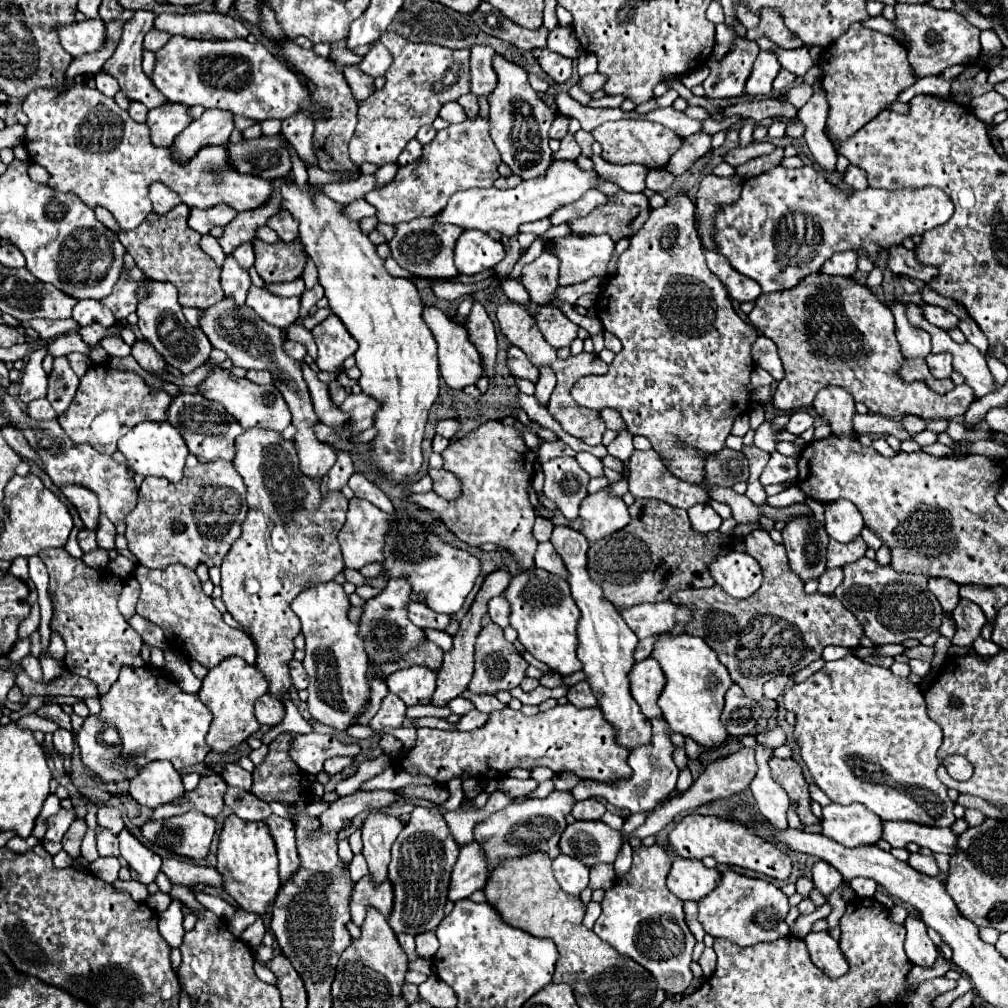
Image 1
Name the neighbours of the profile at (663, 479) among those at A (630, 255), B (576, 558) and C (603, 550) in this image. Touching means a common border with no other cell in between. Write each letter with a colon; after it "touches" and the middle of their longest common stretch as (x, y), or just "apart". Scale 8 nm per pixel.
A: touches (671, 469)
B: apart
C: touches (664, 501)

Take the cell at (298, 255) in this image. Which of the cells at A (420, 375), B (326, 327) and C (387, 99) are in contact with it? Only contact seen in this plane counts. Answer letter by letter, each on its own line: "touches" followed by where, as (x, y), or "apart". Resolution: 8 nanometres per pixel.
A: touches (304, 249)
B: apart
C: apart

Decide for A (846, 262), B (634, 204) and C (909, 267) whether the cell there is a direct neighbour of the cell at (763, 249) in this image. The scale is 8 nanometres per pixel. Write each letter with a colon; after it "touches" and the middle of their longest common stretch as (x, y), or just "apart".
A: touches (836, 252)
B: apart
C: touches (893, 244)

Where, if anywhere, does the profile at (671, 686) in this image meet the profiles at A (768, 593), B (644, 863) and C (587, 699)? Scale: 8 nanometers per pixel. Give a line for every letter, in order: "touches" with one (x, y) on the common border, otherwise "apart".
A: touches (711, 648)
B: apart
C: apart

